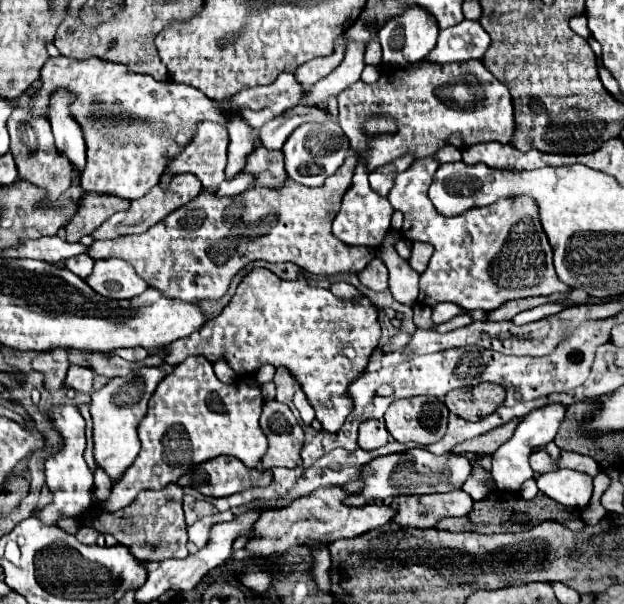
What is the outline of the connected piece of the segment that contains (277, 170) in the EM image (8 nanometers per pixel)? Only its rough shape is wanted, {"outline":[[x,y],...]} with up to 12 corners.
{"outline":[[263,145],[247,155],[241,173],[263,187],[287,181],[283,153]]}

